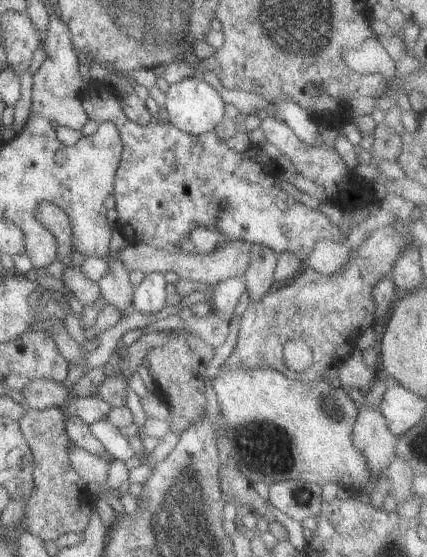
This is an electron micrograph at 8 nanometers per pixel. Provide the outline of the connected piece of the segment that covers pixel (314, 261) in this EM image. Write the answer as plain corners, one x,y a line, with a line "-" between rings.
319,239
301,264
319,274
334,274
348,262
348,254
350,249
347,243

